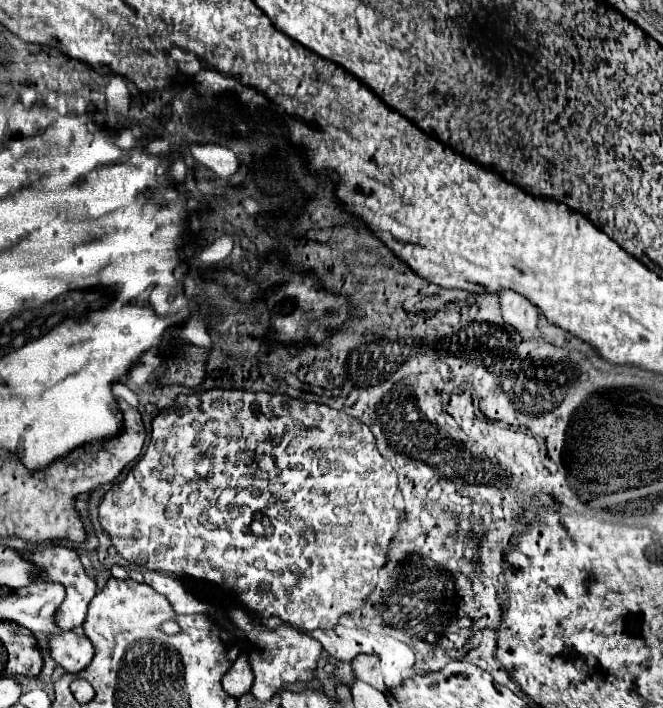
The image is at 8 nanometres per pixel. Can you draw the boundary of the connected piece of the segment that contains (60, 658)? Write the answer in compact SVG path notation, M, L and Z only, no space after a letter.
M66 631L60 635L48 637L48 651L56 665L64 667L66 673L80 673L92 661L92 643L84 633Z

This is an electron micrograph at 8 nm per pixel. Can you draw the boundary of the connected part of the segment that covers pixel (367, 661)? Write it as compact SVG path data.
M360 655L360 657L354 657L350 661L350 665L352 665L352 673L354 673L356 679L360 679L360 681L364 681L364 683L380 689L380 691L386 689L384 681L380 677L380 663L378 663L376 657Z

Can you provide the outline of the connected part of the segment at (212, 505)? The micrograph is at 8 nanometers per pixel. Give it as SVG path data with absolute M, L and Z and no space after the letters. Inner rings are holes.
M208 389L200 393L178 395L176 403L170 409L160 411L152 419L152 439L146 453L132 465L132 469L128 469L122 481L116 481L112 489L104 493L98 505L98 521L102 529L110 535L116 553L128 563L144 567L148 571L182 573L194 579L210 581L222 589L230 589L232 593L236 593L242 607L258 615L260 619L278 617L280 621L310 633L316 629L332 629L338 623L340 615L350 615L362 609L362 603L376 589L378 571L386 565L388 549L400 529L400 523L406 519L406 511L394 507L396 493L396 473L392 465L378 453L374 435L360 419L328 405L308 403L304 399L292 399L280 393Z

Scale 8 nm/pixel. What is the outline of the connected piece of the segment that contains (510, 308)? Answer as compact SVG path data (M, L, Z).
M500 291L498 295L504 323L514 327L524 341L534 339L538 335L538 309L514 291Z

